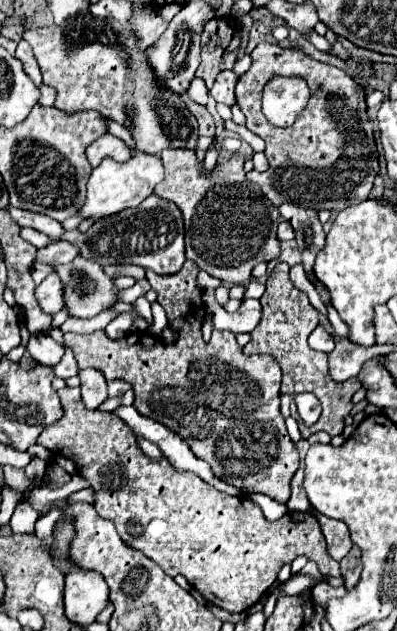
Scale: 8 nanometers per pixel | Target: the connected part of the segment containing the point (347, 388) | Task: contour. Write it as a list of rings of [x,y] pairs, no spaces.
[[[277,263],[275,269],[269,273],[267,291],[261,297],[261,307],[263,307],[261,321],[251,331],[251,341],[243,347],[243,353],[245,355],[269,353],[269,355],[275,357],[275,361],[283,369],[281,393],[297,395],[297,393],[311,391],[321,401],[323,413],[321,413],[319,421],[315,425],[309,425],[309,427],[301,421],[297,409],[291,409],[291,415],[299,421],[301,435],[305,439],[315,431],[327,431],[331,437],[339,435],[343,431],[345,415],[349,415],[349,411],[353,409],[351,399],[353,399],[355,391],[361,387],[361,383],[359,383],[357,377],[353,377],[353,379],[349,379],[345,383],[335,383],[329,377],[329,371],[327,371],[327,353],[319,353],[319,351],[313,351],[309,347],[307,337],[319,323],[319,311],[309,303],[309,299],[307,299],[307,295],[303,291],[293,287],[293,283],[289,281],[289,265],[287,263]]]

